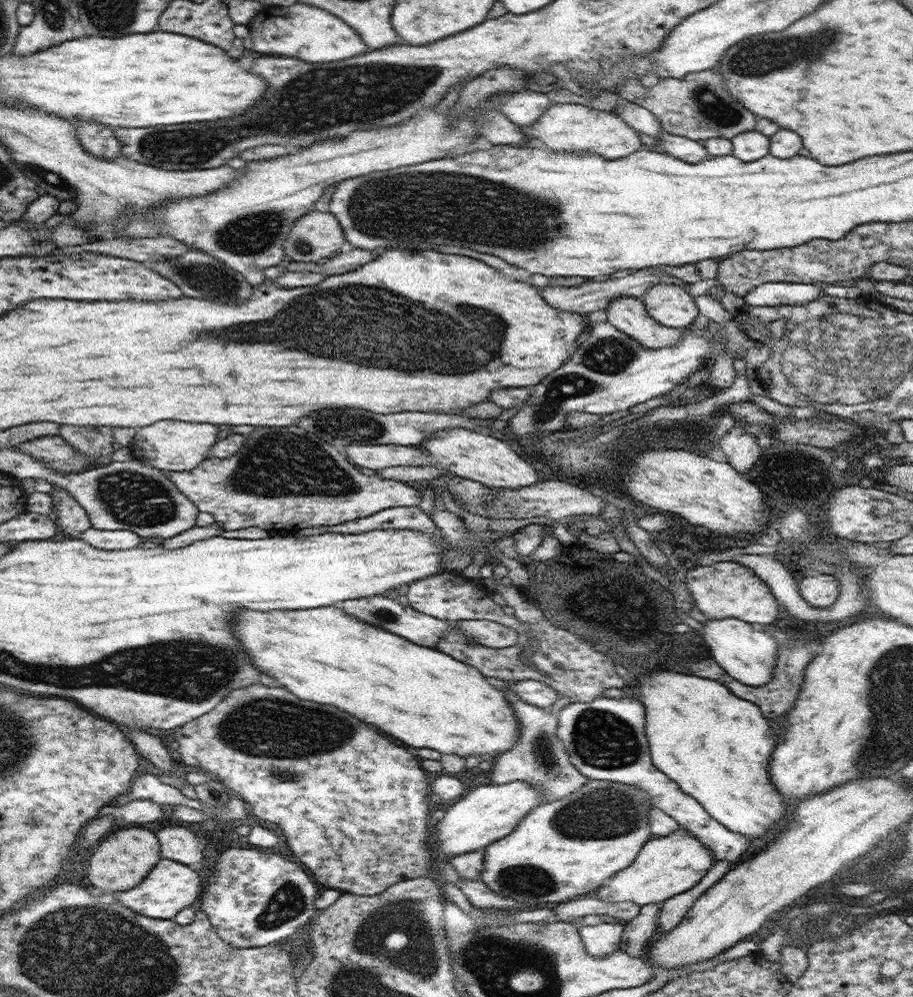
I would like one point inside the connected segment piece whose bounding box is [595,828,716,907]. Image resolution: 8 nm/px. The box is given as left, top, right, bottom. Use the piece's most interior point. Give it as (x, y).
(665, 866)

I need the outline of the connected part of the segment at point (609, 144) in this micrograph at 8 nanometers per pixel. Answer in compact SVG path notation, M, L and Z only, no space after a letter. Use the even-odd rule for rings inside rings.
M552 104L536 124L524 126L528 142L523 146L546 146L552 150L570 151L572 153L596 153L612 160L629 156L644 147L640 133L634 130L624 118L613 111L593 110L580 104Z

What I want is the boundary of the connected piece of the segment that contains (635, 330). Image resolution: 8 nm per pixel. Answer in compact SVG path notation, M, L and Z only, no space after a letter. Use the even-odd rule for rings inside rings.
M640 297L614 298L605 311L612 326L652 350L678 346L687 332L686 328L672 328L656 322L648 315L644 301Z

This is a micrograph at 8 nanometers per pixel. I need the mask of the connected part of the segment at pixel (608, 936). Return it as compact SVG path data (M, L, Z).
M599 923L598 925L579 925L578 932L584 948L594 957L606 957L622 947L623 927L620 923Z

